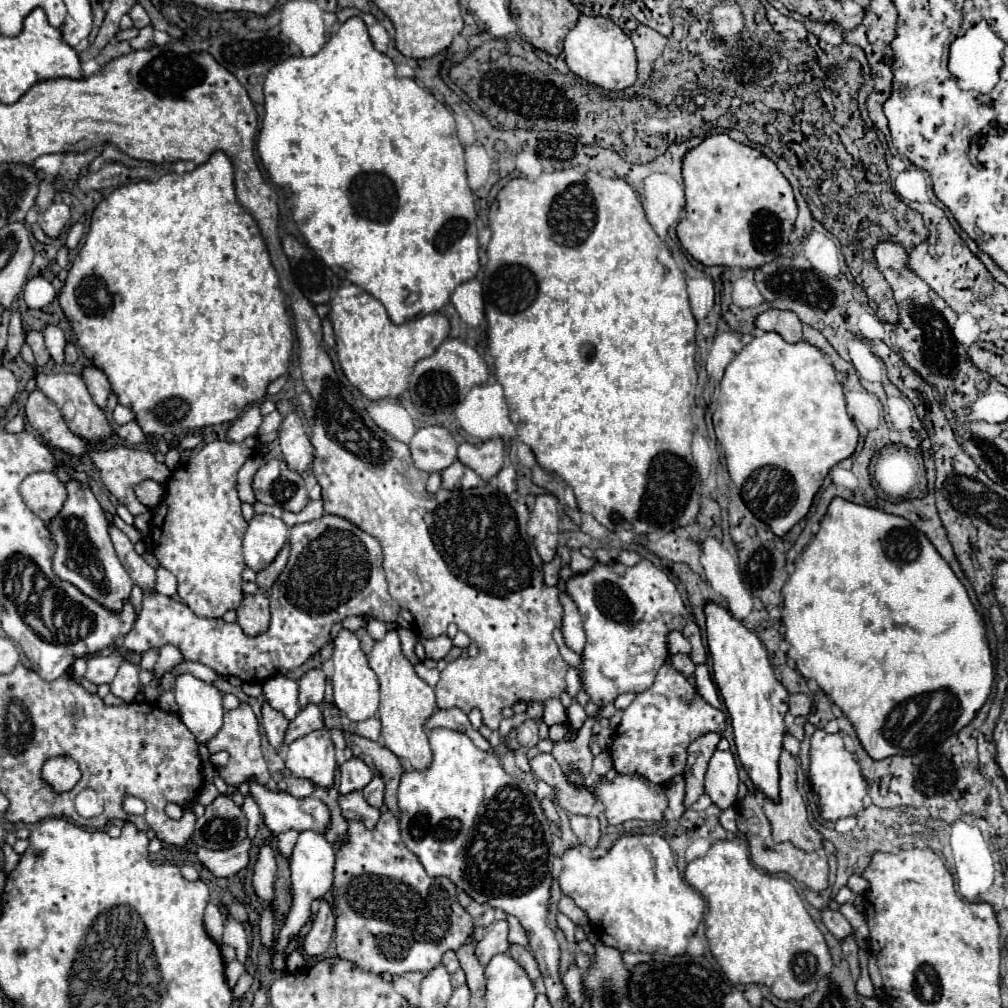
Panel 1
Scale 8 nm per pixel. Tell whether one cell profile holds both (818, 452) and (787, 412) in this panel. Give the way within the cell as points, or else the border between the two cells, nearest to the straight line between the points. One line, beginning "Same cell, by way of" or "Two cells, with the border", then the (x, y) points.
Same cell, by way of (794, 438)

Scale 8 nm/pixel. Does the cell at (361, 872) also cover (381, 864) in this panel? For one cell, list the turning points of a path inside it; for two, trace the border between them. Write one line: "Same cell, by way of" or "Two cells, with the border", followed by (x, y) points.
Same cell, by way of (357, 867), (359, 860)

